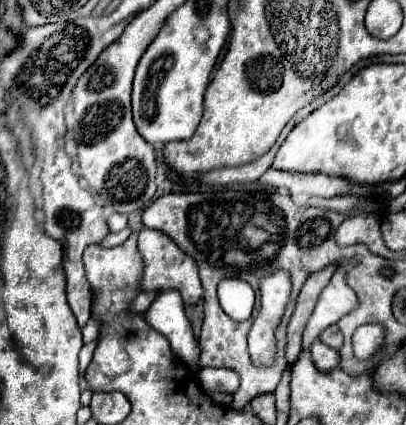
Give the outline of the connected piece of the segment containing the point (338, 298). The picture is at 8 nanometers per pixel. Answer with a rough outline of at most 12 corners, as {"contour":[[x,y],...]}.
{"contour":[[353,259],[341,263],[303,331],[303,351],[323,329],[355,309],[345,281]]}

